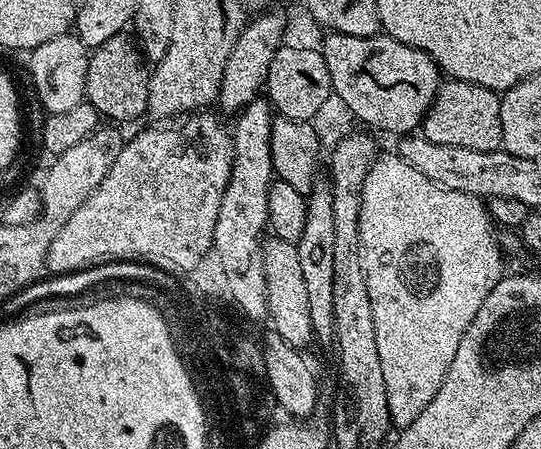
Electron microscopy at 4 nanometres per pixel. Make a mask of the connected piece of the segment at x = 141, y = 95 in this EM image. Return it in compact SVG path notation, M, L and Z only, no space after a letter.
M122 32L111 36L110 40L105 41L102 45L94 47L90 53L87 66L87 84L85 85L86 101L89 101L102 117L109 117L110 121L115 120L135 120L141 114L147 112L147 92L149 91L149 70L146 66L144 57L137 46L136 41L128 33Z

